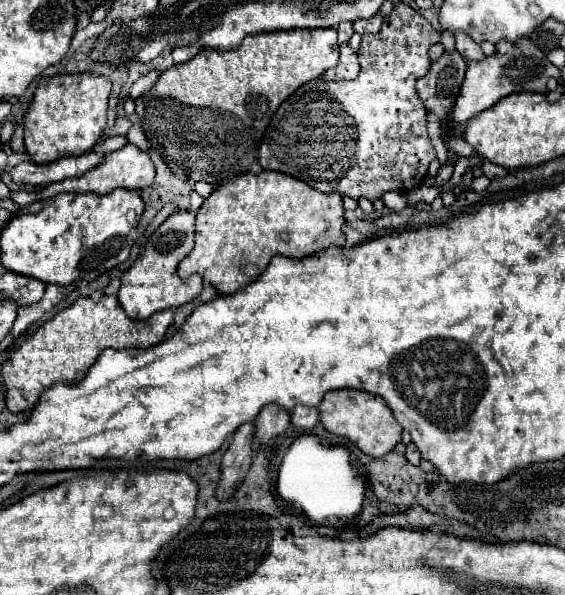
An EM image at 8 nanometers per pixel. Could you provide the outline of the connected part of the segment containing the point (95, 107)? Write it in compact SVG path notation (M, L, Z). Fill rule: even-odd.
M90 72L44 78L24 114L24 144L28 156L38 162L54 162L62 156L80 156L94 148L106 128L106 110L112 84L106 76Z

